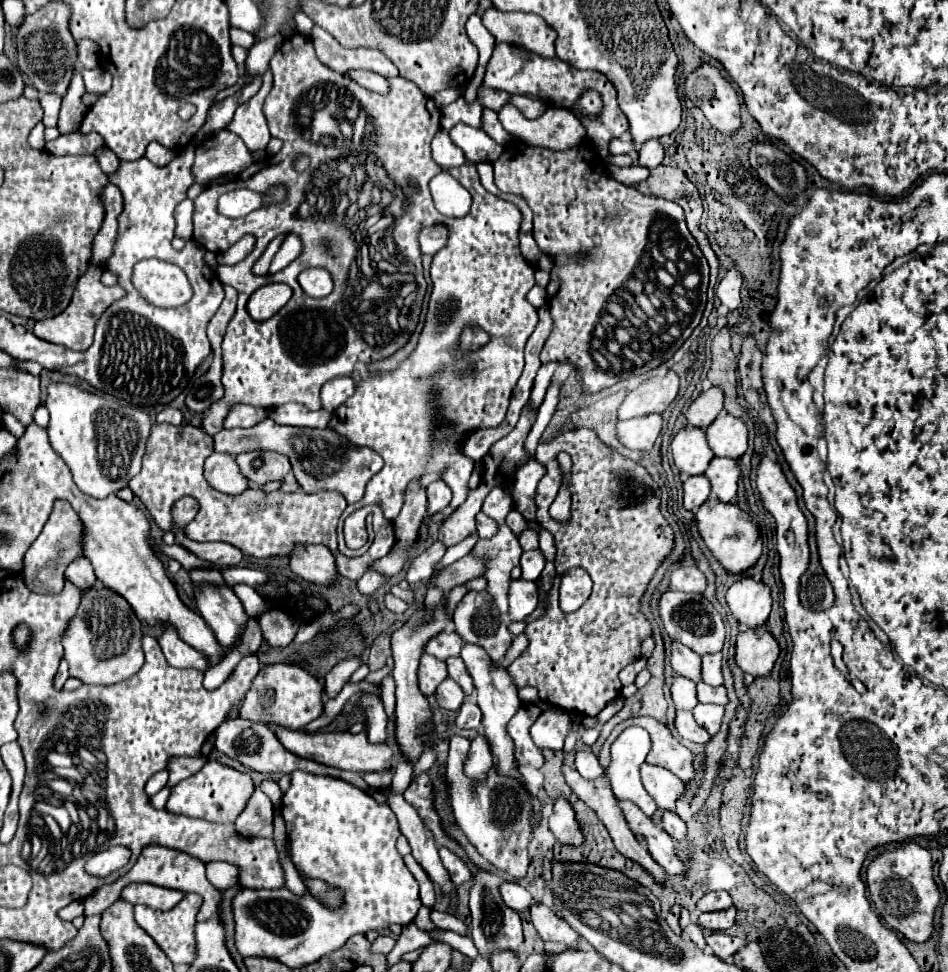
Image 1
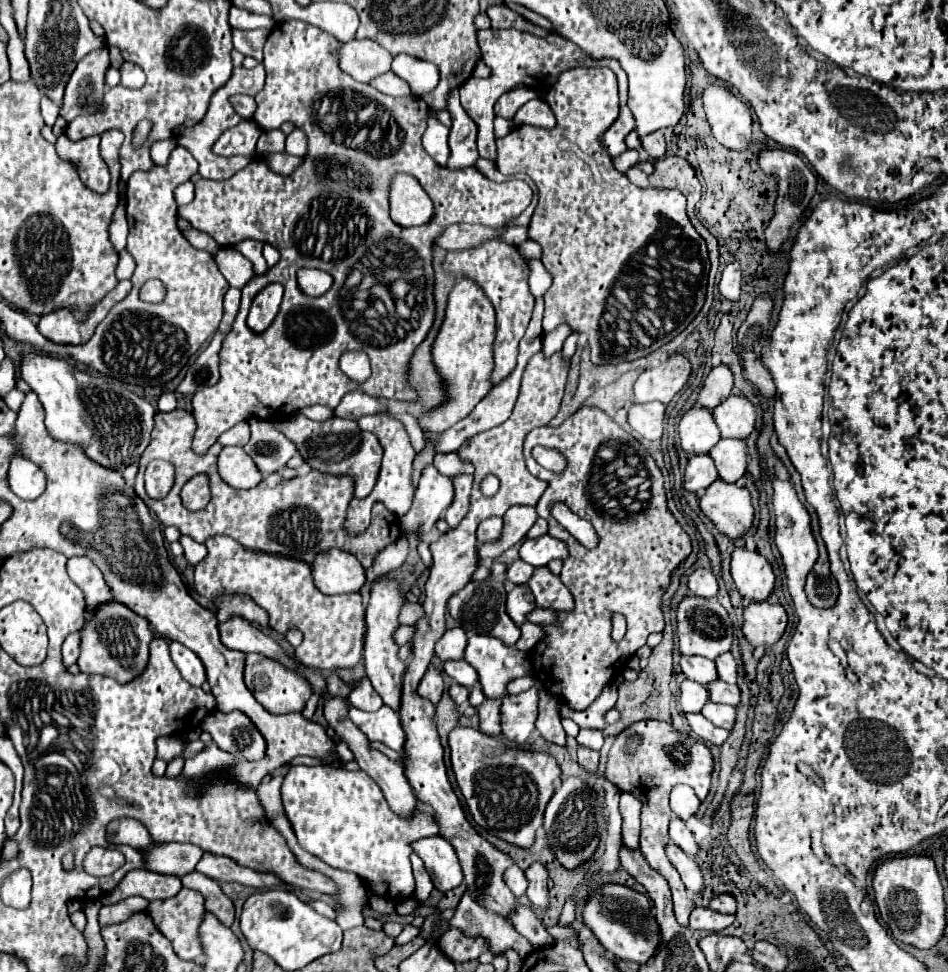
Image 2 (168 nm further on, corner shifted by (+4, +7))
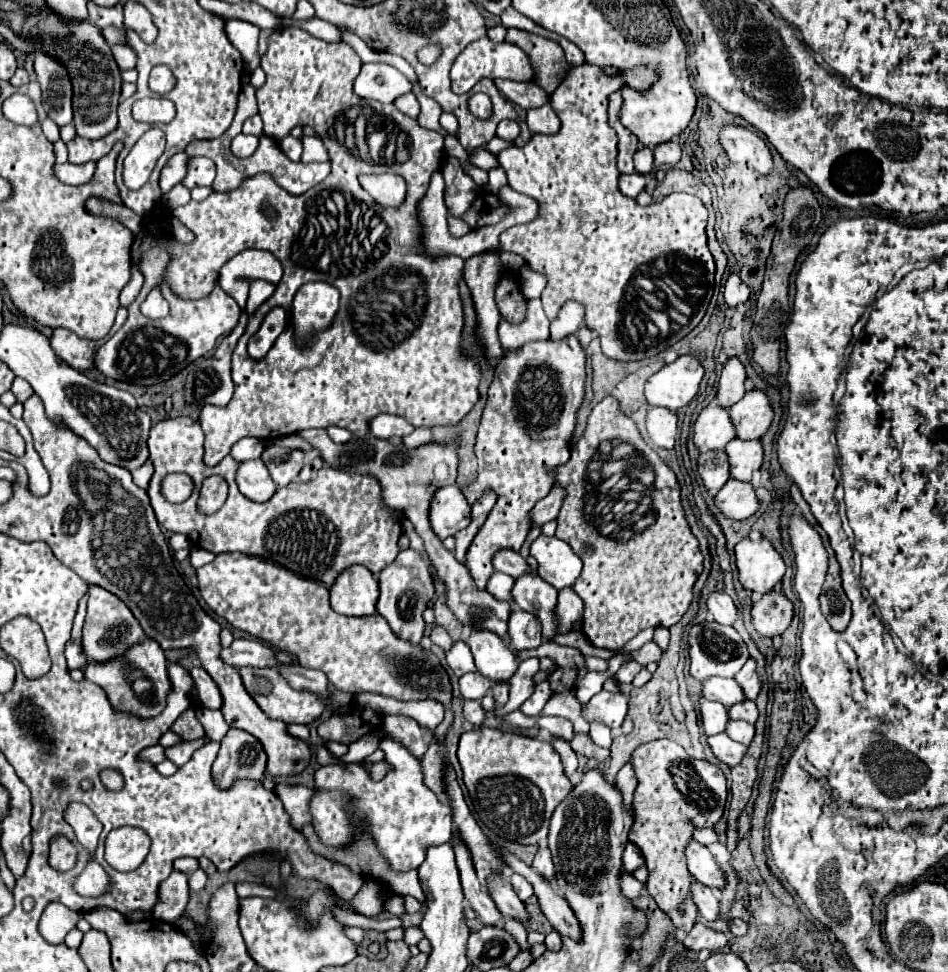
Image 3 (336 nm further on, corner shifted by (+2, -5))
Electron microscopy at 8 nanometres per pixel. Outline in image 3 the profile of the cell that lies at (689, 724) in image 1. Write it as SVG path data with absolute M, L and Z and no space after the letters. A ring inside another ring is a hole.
M716 734L716 736L708 736L708 746L712 750L712 754L720 760L726 762L728 766L736 766L742 756L746 754L746 746L734 742L732 738L728 738L726 734Z

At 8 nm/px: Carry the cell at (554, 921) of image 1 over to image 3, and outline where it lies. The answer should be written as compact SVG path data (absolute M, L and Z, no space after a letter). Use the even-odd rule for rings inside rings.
M538 848L538 854L532 862L532 868L544 876L546 880L552 880L554 878L554 864L552 864L552 858L550 858L550 850L548 848Z

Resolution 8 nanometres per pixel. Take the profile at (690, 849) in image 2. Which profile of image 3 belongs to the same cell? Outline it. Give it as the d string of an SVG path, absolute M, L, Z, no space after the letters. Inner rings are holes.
M688 842L686 844L686 864L688 872L702 884L712 886L712 888L722 888L724 886L724 876L718 864L714 862L714 856L708 852L706 846L700 842Z

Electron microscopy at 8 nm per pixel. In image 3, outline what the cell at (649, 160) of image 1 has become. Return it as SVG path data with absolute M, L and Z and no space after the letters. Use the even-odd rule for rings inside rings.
M678 138L654 148L654 164L658 166L674 166L680 160L680 144Z

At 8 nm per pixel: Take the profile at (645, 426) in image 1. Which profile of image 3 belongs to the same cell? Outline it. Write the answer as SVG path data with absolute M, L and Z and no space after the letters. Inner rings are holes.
M650 408L646 416L646 430L648 438L658 448L672 448L676 442L676 428L678 418L674 412L666 408Z

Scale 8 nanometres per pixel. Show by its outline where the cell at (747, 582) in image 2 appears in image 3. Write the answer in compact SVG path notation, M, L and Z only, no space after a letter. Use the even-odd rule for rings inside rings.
M766 538L736 544L736 566L742 588L754 596L768 594L784 576L784 562Z

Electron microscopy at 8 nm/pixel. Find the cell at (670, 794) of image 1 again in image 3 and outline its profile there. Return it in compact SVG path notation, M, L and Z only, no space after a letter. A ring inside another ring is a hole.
M696 828L694 832L692 832L692 838L694 840L698 840L700 844L712 844L712 842L716 842L718 840L718 836L716 836L716 832L714 832L714 828Z

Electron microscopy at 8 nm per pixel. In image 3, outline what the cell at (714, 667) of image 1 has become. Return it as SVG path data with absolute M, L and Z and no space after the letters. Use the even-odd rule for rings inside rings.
M750 658L750 660L742 666L742 670L734 676L734 680L740 684L740 688L742 688L742 692L744 692L744 696L746 696L748 700L756 700L756 696L758 696L758 692L760 692L760 678L758 678L758 674L754 672L754 668L756 668L756 664L754 664L754 660Z

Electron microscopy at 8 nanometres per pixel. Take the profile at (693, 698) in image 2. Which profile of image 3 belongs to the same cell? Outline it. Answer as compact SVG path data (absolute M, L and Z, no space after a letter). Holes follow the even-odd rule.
M700 698L700 716L702 716L702 728L708 736L724 732L726 722L728 722L728 714L722 704Z

